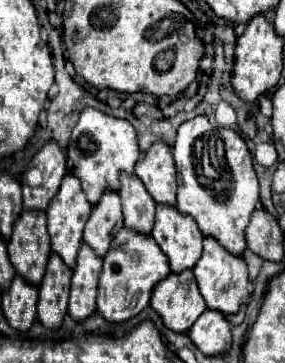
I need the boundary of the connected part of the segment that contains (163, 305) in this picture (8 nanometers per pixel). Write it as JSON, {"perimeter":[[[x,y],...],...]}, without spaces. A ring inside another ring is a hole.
{"perimeter":[[[191,269],[169,273],[165,279],[161,279],[161,283],[153,289],[151,307],[161,315],[169,329],[181,333],[187,333],[197,317],[207,309]]]}

